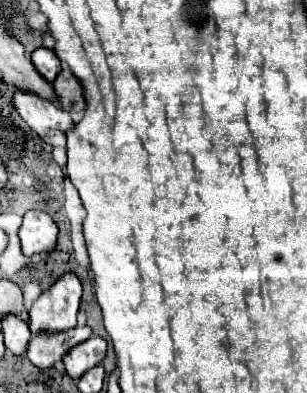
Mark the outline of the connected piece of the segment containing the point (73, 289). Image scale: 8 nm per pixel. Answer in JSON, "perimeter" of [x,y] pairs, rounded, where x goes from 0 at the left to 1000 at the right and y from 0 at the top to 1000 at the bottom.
{"perimeter":[[[241,695],[195,700],[182,720],[111,766],[98,786],[98,842],[221,842],[248,832],[261,756],[261,710]]]}

